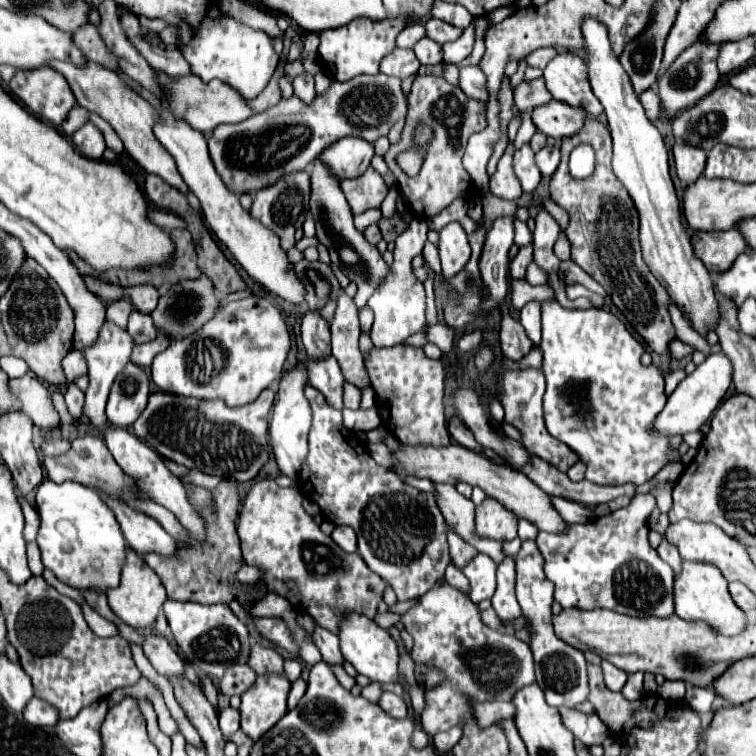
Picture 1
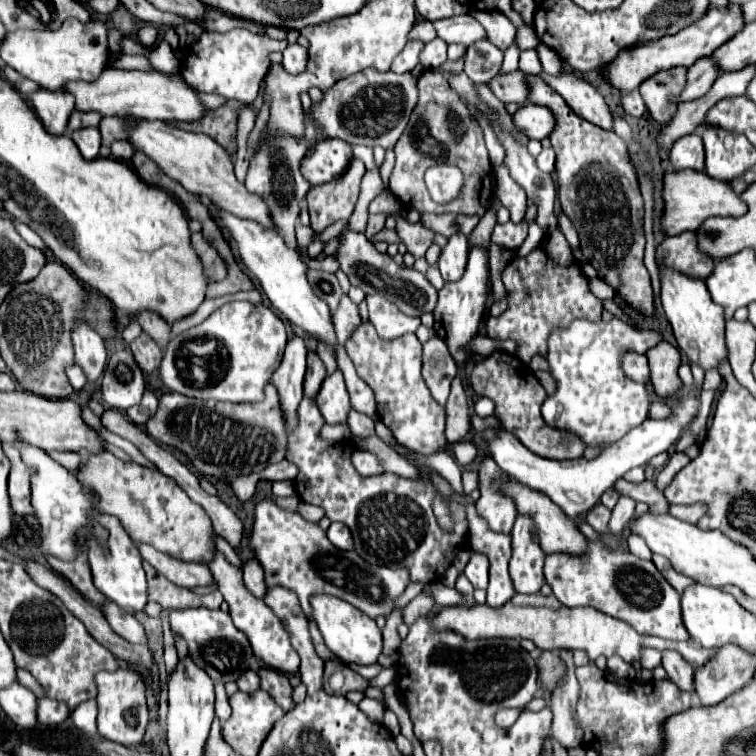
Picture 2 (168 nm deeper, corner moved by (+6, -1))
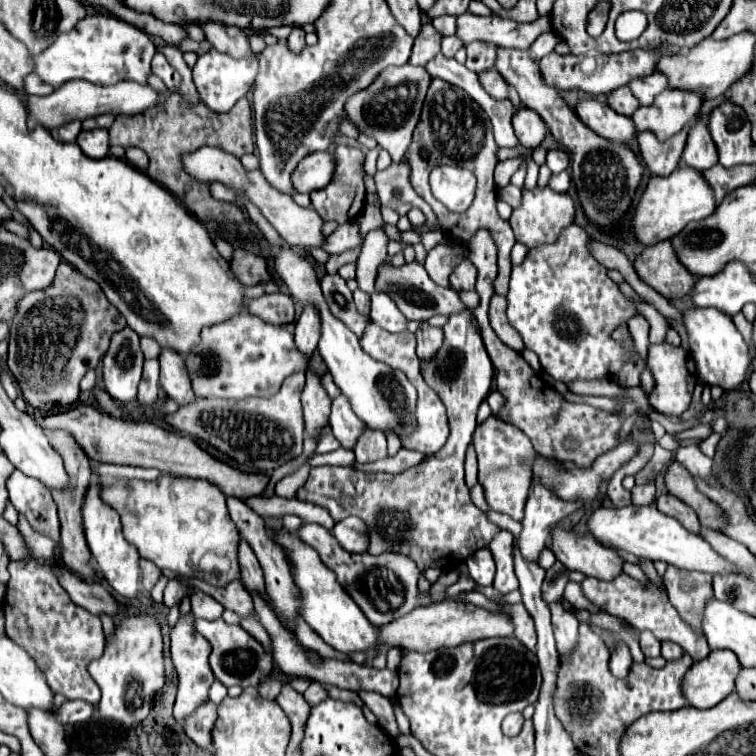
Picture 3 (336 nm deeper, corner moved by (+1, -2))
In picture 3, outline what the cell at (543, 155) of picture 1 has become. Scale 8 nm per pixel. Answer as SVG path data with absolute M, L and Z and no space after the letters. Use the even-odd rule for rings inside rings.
M551 149L547 151L547 167L551 173L561 173L569 167L569 155L565 149Z

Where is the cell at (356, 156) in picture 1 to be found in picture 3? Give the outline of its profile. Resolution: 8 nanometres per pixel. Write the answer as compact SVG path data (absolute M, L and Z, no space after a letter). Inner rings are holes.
M327 151L307 155L307 159L299 163L299 167L295 169L295 175L291 177L295 183L295 189L299 193L311 193L327 187L327 183L335 173L335 163L337 163L335 157Z

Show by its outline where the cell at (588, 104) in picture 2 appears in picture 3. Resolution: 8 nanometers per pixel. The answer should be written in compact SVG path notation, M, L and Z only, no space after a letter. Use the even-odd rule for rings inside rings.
M581 99L575 105L575 113L587 127L611 141L625 143L635 133L635 125L629 117L615 113L607 103L601 103L597 99Z

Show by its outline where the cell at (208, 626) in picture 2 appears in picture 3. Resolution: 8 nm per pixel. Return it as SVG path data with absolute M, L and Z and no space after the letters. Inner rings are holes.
M195 619L193 623L195 631L201 633L209 643L211 643L211 655L209 655L209 665L215 673L215 677L231 687L231 685L241 685L241 687L257 687L259 679L267 677L273 669L273 659L263 651L261 643L257 643L243 627L239 625L227 625L223 619L215 621L205 621L205 619Z

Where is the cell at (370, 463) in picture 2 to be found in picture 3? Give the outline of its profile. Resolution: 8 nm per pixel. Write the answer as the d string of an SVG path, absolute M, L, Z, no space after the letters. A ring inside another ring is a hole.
M337 449L333 453L325 453L325 455L313 455L309 459L305 459L305 465L309 467L321 467L321 465L341 465L341 467L355 467L355 455L351 449Z

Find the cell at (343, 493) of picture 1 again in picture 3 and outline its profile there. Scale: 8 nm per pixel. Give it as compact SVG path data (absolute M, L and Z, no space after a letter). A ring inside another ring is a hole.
M469 309L449 315L443 331L443 355L439 355L435 363L421 363L421 367L425 383L437 391L447 407L451 427L447 443L437 453L427 455L419 465L397 475L363 473L351 467L317 467L311 469L307 483L297 491L299 501L311 501L327 507L333 521L341 521L349 515L363 519L371 535L367 553L383 555L393 551L409 555L421 571L435 567L439 561L445 567L455 569L473 551L487 547L487 539L495 535L497 527L481 509L473 505L463 473L465 451L477 425L477 409L491 387L493 363Z

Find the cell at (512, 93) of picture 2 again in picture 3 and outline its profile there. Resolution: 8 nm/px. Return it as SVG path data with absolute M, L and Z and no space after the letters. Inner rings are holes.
M491 69L491 71L485 71L483 75L479 75L481 83L483 83L483 89L495 97L495 99L507 99L509 97L509 83L501 77L501 73L497 69Z

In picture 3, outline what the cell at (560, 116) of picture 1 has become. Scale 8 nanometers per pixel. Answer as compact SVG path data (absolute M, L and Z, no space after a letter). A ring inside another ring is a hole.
M527 107L519 109L513 115L513 127L515 127L515 135L521 139L523 147L527 149L535 149L537 145L541 145L541 141L547 135L547 125L543 123L543 119Z

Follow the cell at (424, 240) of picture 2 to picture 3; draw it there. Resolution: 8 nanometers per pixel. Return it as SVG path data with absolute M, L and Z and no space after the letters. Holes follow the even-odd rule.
M409 63L401 67L387 67L367 89L361 89L347 99L347 119L359 129L359 133L373 137L385 151L389 151L393 163L401 163L411 143L411 133L419 121L429 83L431 75L427 75L425 67L411 67Z

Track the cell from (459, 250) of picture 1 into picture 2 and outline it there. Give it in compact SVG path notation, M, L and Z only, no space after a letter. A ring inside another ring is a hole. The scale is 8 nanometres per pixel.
M454 234L442 248L438 268L444 282L454 282L462 278L468 262L468 238L464 234Z

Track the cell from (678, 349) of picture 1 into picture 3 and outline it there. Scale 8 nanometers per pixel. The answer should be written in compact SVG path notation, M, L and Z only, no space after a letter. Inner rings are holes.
M669 343L649 345L647 367L651 369L653 379L655 379L655 387L649 393L649 403L653 405L653 409L663 413L663 415L683 415L691 403L693 387L697 381L695 363L693 363L689 351L683 347L673 347Z

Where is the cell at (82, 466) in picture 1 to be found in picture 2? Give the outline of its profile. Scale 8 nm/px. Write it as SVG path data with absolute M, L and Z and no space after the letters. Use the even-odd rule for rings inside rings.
M102 452L88 456L78 470L78 480L98 496L98 512L116 516L136 544L150 544L178 560L204 564L210 560L210 550L216 550L216 534L208 514L162 472L136 462L122 462L114 454Z

